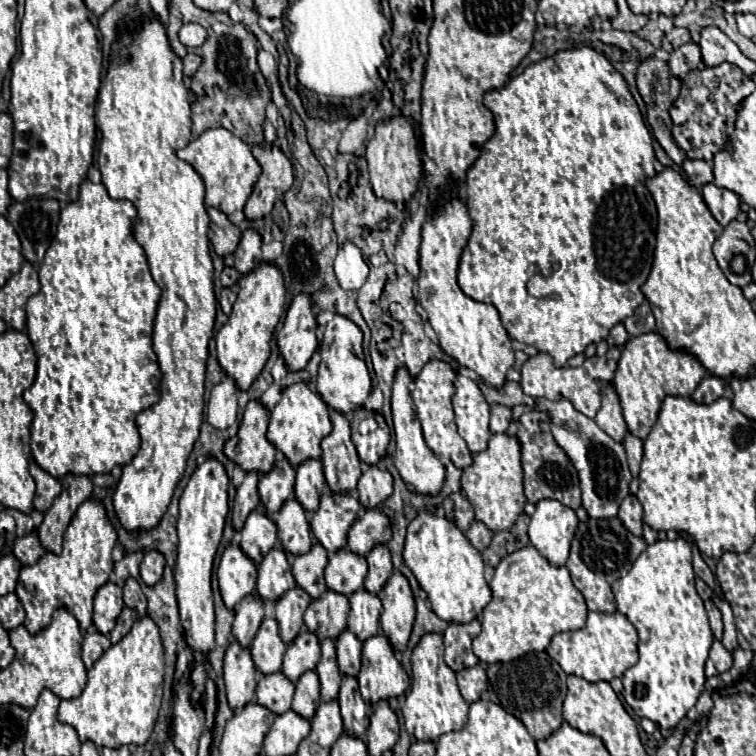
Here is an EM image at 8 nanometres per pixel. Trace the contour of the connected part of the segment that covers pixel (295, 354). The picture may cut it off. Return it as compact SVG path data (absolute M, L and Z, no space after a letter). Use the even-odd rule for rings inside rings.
M299 293L287 309L283 329L277 333L277 345L289 371L305 369L317 347L315 333L317 319L313 315L313 301L309 295Z

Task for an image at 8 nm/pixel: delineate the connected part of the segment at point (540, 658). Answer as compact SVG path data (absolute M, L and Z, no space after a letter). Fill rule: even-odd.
M529 653L509 663L495 663L487 667L489 689L497 703L509 715L521 719L535 741L551 737L563 723L563 701L567 695L567 675L547 653Z

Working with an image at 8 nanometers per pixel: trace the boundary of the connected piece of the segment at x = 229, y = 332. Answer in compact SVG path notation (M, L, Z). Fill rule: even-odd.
M261 263L253 273L239 279L241 291L233 305L233 313L229 321L217 333L217 359L219 367L225 375L233 375L233 381L241 391L247 391L251 383L259 377L271 355L271 339L273 331L283 315L285 307L285 287L283 275L275 265Z

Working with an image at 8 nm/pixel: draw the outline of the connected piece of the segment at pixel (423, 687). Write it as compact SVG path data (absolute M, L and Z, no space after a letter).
M427 633L421 637L419 645L411 655L413 679L411 693L401 707L405 717L405 727L413 741L431 741L435 743L447 731L459 731L467 723L469 705L461 697L455 681L455 673L443 661L443 637L437 633Z

